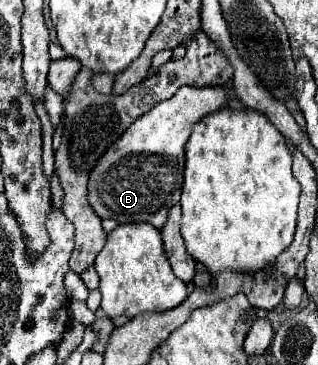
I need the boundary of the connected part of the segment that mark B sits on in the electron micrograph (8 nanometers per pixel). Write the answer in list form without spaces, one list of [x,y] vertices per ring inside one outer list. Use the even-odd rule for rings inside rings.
[[[181,86],[177,94],[165,102],[155,104],[147,114],[139,116],[119,138],[113,142],[101,158],[95,162],[89,184],[87,184],[87,198],[91,208],[99,218],[113,218],[119,224],[127,222],[149,222],[155,228],[163,228],[167,220],[167,212],[171,206],[175,206],[181,198],[181,184],[183,184],[183,168],[185,168],[185,152],[183,146],[191,134],[193,124],[207,116],[209,112],[215,112],[215,108],[223,108],[227,94],[221,88],[193,88],[193,86]]]

